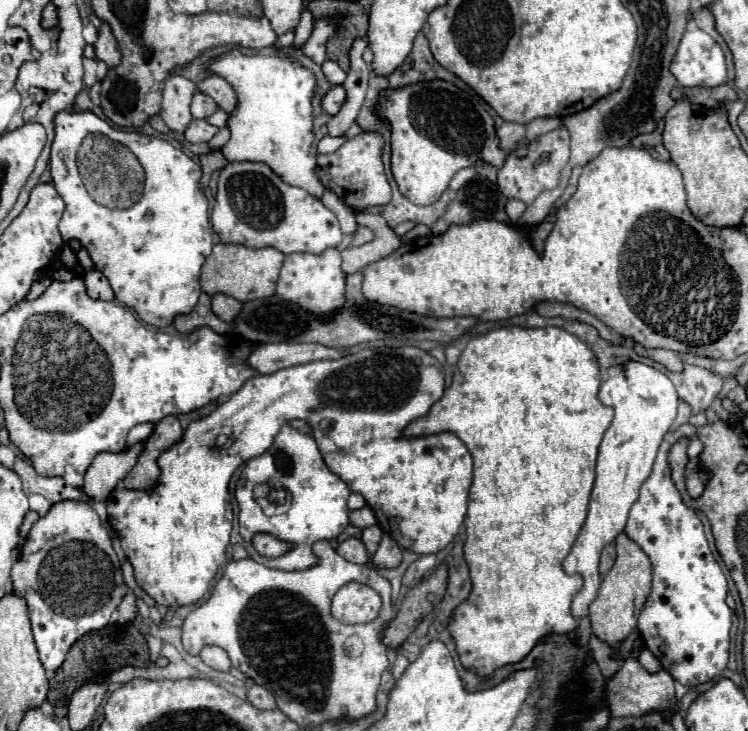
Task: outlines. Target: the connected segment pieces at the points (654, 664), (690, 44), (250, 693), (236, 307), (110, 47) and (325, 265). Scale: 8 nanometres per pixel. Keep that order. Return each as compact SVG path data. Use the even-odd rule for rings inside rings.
M644 648L644 650L638 654L638 662L640 662L648 672L658 672L658 670L660 670L660 662L654 658L654 654L652 654L648 648Z
M688 28L678 44L670 72L680 86L720 86L726 80L724 52L706 32Z
M258 684L248 686L246 698L248 698L248 702L250 702L252 706L256 706L256 708L260 708L260 710L274 710L274 708L276 708L274 696L272 696L264 686L258 686Z
M214 294L212 296L212 312L224 320L224 322L232 322L234 316L242 310L242 304L230 296L224 294Z
M102 22L100 32L98 32L98 42L94 44L96 48L96 56L100 60L104 60L108 66L116 66L120 62L120 50L118 50L118 42L110 30L110 26L106 22Z
M328 248L322 254L288 254L280 278L276 282L276 294L282 300L290 300L298 304L300 308L306 308L306 312L316 316L334 316L334 312L342 310L342 304L346 304L346 272L342 272L342 256L336 248Z

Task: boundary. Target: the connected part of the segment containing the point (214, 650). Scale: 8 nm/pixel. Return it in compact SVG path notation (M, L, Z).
M206 646L202 652L200 652L200 658L204 664L212 666L214 670L230 670L230 660L228 660L228 654L218 648L218 646Z

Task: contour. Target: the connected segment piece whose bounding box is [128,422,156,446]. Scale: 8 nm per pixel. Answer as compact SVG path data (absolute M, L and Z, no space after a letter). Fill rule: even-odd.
M146 422L146 424L140 424L140 426L134 426L130 432L128 432L128 446L136 444L136 442L142 442L150 436L150 432L154 430L154 422Z

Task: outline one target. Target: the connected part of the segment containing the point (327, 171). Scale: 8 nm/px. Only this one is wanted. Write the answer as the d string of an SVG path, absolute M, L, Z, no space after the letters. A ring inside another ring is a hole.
M358 134L356 138L344 142L336 152L318 156L316 174L320 176L322 184L336 192L342 202L350 208L364 210L368 206L378 206L390 202L390 184L384 174L384 166L380 160L382 152L382 138L378 134Z

